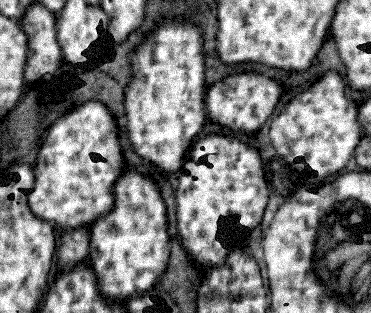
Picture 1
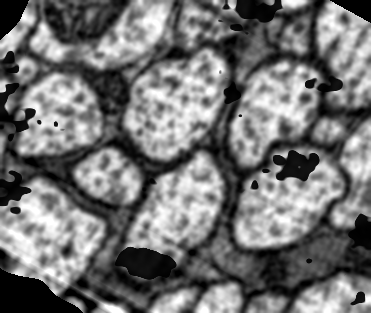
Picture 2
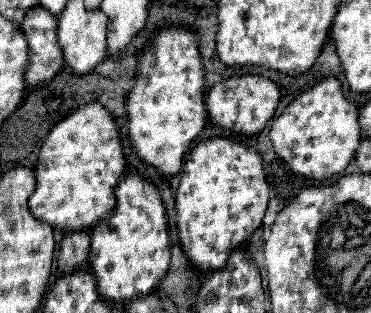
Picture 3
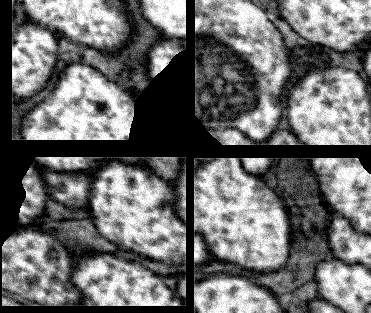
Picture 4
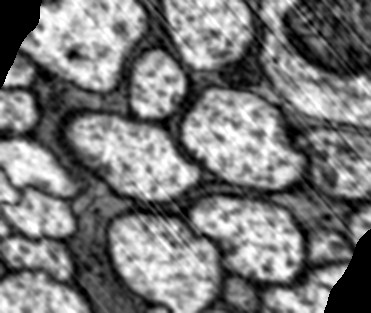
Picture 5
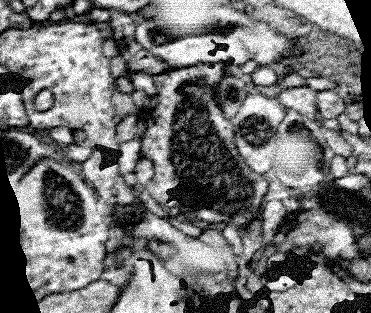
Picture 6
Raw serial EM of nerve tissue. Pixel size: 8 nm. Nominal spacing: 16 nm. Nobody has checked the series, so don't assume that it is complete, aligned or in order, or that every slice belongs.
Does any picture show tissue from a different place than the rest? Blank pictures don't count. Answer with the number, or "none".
6

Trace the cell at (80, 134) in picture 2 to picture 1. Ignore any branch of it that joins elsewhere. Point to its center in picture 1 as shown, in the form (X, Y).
(318, 133)

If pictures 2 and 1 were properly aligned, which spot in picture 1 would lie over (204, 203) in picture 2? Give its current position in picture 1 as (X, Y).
(147, 125)

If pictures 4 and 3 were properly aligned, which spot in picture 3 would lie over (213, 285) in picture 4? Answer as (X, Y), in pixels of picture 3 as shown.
(151, 155)

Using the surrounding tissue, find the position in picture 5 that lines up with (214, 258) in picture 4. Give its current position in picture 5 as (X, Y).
(177, 216)

